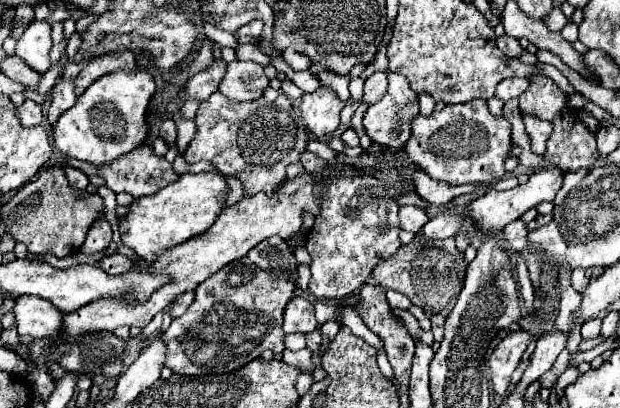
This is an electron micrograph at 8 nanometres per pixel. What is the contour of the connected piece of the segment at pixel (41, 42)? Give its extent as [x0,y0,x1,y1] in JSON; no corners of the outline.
[16,21,52,73]

